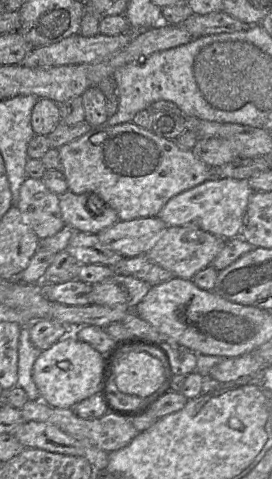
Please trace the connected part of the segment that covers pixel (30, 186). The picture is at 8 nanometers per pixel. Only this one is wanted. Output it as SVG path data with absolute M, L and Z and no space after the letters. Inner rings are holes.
M27 178L20 187L17 208L39 240L54 236L65 225L59 206L59 196L50 191L41 179Z

